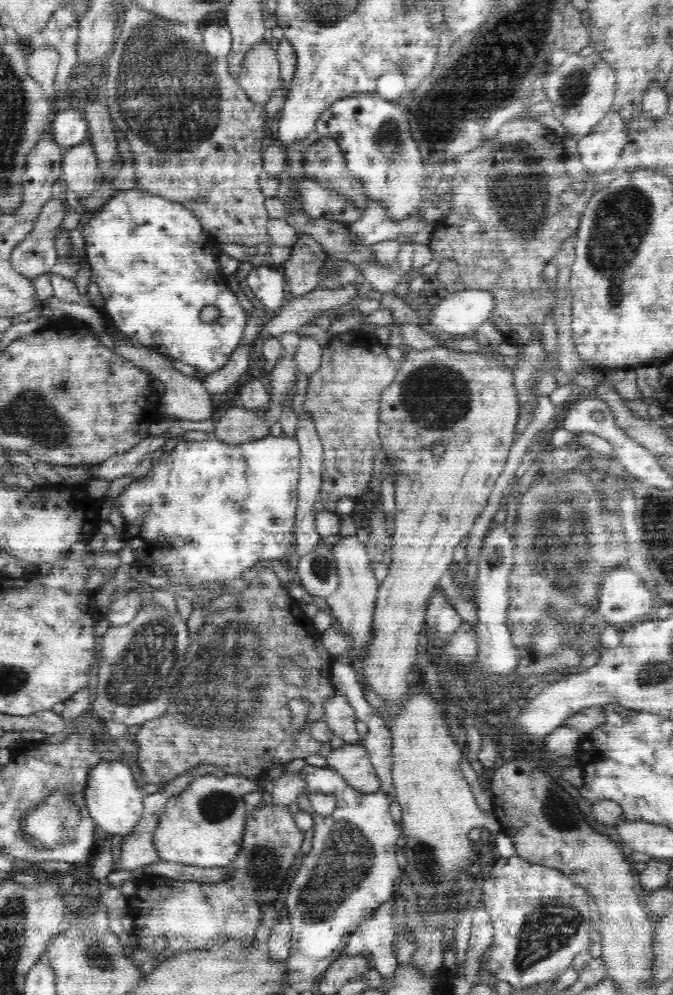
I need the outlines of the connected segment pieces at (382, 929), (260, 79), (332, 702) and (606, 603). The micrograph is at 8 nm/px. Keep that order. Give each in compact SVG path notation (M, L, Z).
M394 897L390 898L368 921L360 924L349 936L343 950L345 956L361 953L368 955L374 970L384 978L392 978L399 964L392 947L397 930L397 923L393 918L394 903Z
M258 42L246 53L240 66L238 83L243 88L248 101L256 105L266 105L272 98L272 92L279 88L279 60L277 52L268 43Z
M334 688L334 696L324 702L323 720L333 730L333 734L342 739L344 745L357 743L362 738L356 729L356 713L339 690Z
M628 568L612 570L598 594L598 614L596 616L605 624L634 624L653 611L651 590L646 590L642 580Z

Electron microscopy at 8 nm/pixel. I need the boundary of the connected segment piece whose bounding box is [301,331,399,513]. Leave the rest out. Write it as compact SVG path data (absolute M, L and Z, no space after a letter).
M351 331L335 334L322 350L321 365L309 377L302 411L307 412L314 423L318 438L323 446L322 488L318 507L336 513L336 502L340 498L357 500L370 489L374 472L374 460L382 455L383 448L379 439L379 410L382 391L395 382L398 363L393 362L386 353L386 346L377 342L370 334L356 334Z

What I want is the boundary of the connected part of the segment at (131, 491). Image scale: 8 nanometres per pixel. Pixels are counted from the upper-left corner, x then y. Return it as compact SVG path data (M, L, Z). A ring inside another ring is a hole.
M270 434L260 438L260 440L248 441L244 444L228 444L224 443L214 436L205 441L180 441L174 449L163 453L159 460L154 462L149 473L142 478L135 480L126 490L123 490L118 496L113 499L110 495L103 496L108 504L115 506L120 514L123 514L126 526L121 537L126 542L127 546L132 548L135 554L134 566L138 568L147 568L150 571L150 566L158 566L162 570L162 577L173 576L182 578L194 586L208 586L212 582L218 580L236 580L242 578L242 572L252 568L256 562L262 560L282 560L284 554L292 553L294 542L294 525L295 514L298 504L298 483L300 476L300 449L297 438L290 438L283 434L279 437L274 437Z

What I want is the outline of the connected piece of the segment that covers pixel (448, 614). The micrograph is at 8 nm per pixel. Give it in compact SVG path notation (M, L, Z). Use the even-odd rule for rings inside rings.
M436 589L430 596L424 620L428 639L435 646L444 646L453 634L462 626L462 618L456 608L447 600L447 596Z

